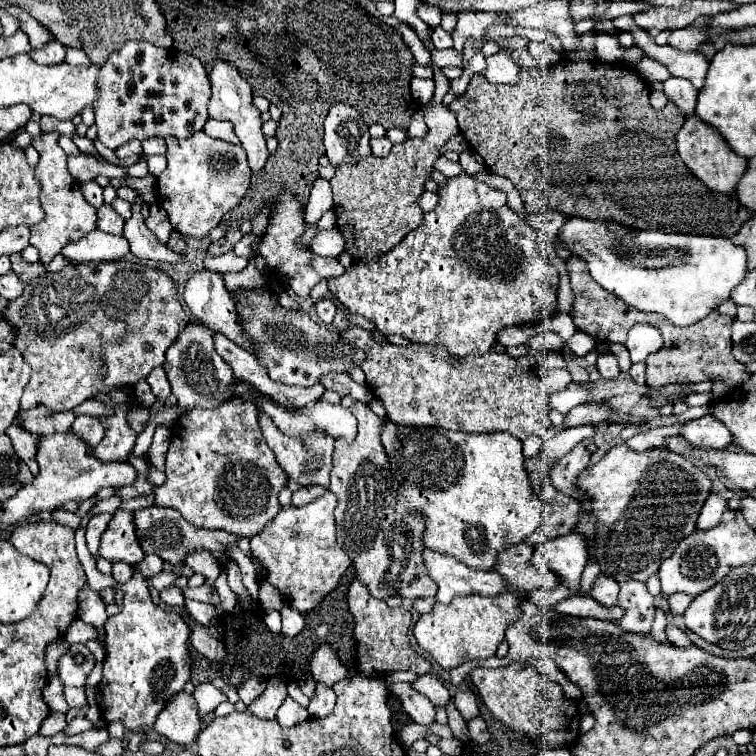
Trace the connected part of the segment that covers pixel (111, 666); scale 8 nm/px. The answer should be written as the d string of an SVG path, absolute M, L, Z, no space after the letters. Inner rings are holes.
M134 570L132 578L124 584L118 586L124 592L124 606L120 614L112 616L106 620L106 638L104 638L104 648L106 648L106 660L102 666L102 680L96 686L96 692L100 694L98 706L102 718L112 724L112 722L122 722L126 730L132 732L142 732L154 726L156 716L162 712L162 708L168 704L172 696L184 690L184 684L190 680L190 650L188 650L188 636L190 628L188 624L176 614L162 610L156 606L150 598L148 582L142 578L140 572Z

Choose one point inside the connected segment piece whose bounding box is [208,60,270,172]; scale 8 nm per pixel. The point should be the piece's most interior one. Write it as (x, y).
(231, 100)

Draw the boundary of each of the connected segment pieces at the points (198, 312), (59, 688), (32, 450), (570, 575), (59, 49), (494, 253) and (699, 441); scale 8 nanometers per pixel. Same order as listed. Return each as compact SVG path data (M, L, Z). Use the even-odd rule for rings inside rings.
M200 270L196 272L188 282L186 282L186 288L184 288L184 300L188 304L188 308L192 310L192 314L208 328L216 330L216 332L222 332L224 336L228 336L232 342L236 342L238 346L244 346L244 350L252 352L254 354L254 342L244 334L244 330L236 324L236 314L234 314L234 300L230 296L230 292L226 290L222 278L218 272L210 272L210 270Z
M50 676L48 684L46 684L44 690L42 690L42 698L44 698L44 702L50 706L52 712L62 712L62 714L66 714L66 712L70 710L68 702L64 700L64 684L60 682L58 676Z
M14 422L6 434L10 436L12 440L12 448L14 452L18 454L20 460L24 460L30 468L30 472L36 476L38 474L38 462L36 462L36 442L38 442L38 434L30 434L30 432L24 432L18 422Z
M578 532L538 544L530 558L532 566L556 574L572 592L576 592L580 586L580 576L586 566L586 560L586 538Z
M48 42L44 48L40 50L32 50L30 56L38 62L38 64L44 64L44 66L54 66L54 64L60 64L64 62L64 56L66 56L66 50L62 44L58 42Z
M462 174L456 178L450 178L444 186L436 188L438 194L438 204L432 212L426 212L422 218L422 224L412 230L390 254L386 254L384 258L376 258L372 262L354 262L352 268L348 268L342 276L328 280L328 288L330 292L352 312L352 314L360 314L368 320L372 320L376 324L376 328L382 334L398 334L410 342L418 342L418 344L444 344L448 348L450 354L484 354L492 348L492 344L496 342L496 334L498 330L506 328L506 326L526 326L526 324L534 324L534 322L542 322L548 320L556 314L556 290L558 290L558 272L556 268L548 262L544 250L540 250L538 240L536 240L536 230L532 226L528 226L518 214L514 214L508 206L506 206L506 194L498 192L490 186L486 186L484 182L478 182L474 176Z
M710 414L686 422L680 436L684 436L692 446L704 450L724 450L732 440L728 428Z

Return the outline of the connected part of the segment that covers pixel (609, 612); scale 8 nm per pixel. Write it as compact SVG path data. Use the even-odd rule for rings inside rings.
M572 596L562 602L558 602L556 610L560 614L568 616L578 616L578 618L598 618L598 620L608 620L608 622L618 622L624 614L620 606L600 606L592 596Z

